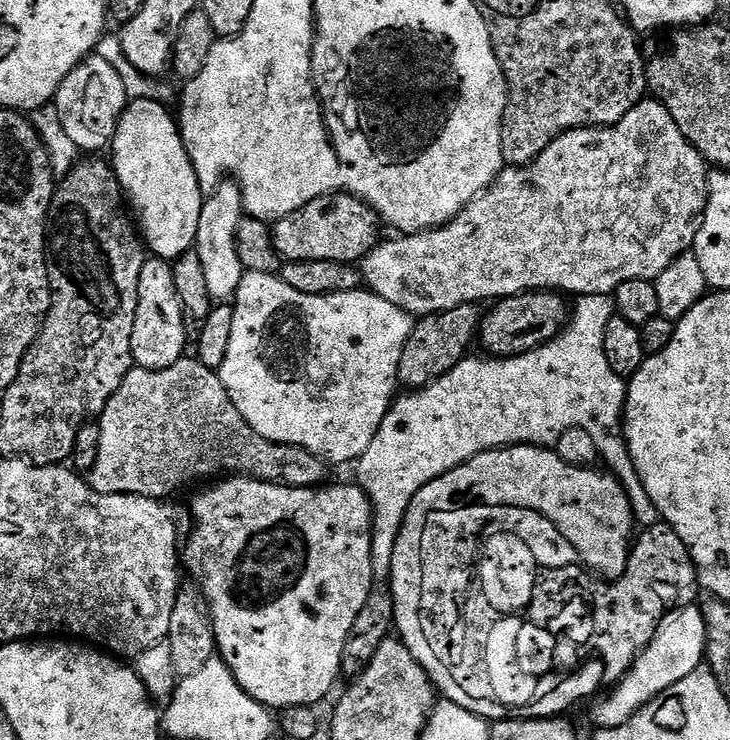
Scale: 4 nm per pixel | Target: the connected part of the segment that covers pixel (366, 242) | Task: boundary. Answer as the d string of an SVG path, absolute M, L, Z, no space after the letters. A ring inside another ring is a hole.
M332 192L329 196L314 198L314 202L271 225L276 253L285 261L313 260L350 265L363 261L376 247L381 239L380 228L382 224L376 213L364 201L347 192Z

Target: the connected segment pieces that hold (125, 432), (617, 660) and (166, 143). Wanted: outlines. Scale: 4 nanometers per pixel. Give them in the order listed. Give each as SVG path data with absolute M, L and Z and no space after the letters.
M199 358L179 360L166 370L146 370L133 366L122 386L118 386L105 406L98 423L102 430L102 442L90 473L92 489L98 494L141 496L163 501L171 492L195 480L204 480L207 476L219 477L223 468L225 473L252 476L268 484L284 484L287 488L314 488L327 481L324 479L330 471L325 461L310 454L305 448L262 438L262 434L258 434L254 426L250 426L250 422L238 414L238 406L234 406L219 375L207 368Z
M666 523L655 524L649 528L643 529L635 537L632 550L628 554L628 559L624 566L624 573L615 577L611 582L601 582L596 578L586 578L578 570L567 571L566 574L571 577L570 583L582 582L582 596L574 600L576 608L576 632L569 632L566 642L566 650L572 650L572 658L582 655L586 659L588 652L588 616L592 616L592 640L604 648L604 657L599 659L605 664L605 678L608 682L615 682L624 677L630 670L630 666L640 656L646 646L654 638L656 628L660 624L660 619L675 608L687 608L695 605L696 595L701 595L700 579L696 577L696 564L690 558L690 550L686 550L686 542L678 538L678 534L670 525Z
M129 100L128 105L124 108L124 113L120 115L120 121L116 127L116 133L112 139L110 145L110 163L112 169L116 172L116 177L120 183L120 191L124 194L124 199L126 201L127 207L130 209L131 215L134 217L134 223L146 245L147 251L151 253L155 259L166 260L169 262L174 262L180 256L186 255L188 252L193 251L196 235L198 234L198 218L202 218L202 206L206 199L205 192L200 188L200 183L196 177L196 171L194 166L190 162L190 154L186 150L186 146L182 142L182 134L180 133L180 125L178 123L177 117L172 116L165 105L154 102L153 100Z

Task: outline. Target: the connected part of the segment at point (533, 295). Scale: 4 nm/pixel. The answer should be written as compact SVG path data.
M523 292L517 296L505 296L503 300L495 301L494 306L489 308L492 309L486 312L486 315L480 321L478 344L481 344L488 351L485 353L489 357L502 360L511 360L526 354L530 350L541 348L543 344L548 344L568 323L570 315L569 301L558 292Z

